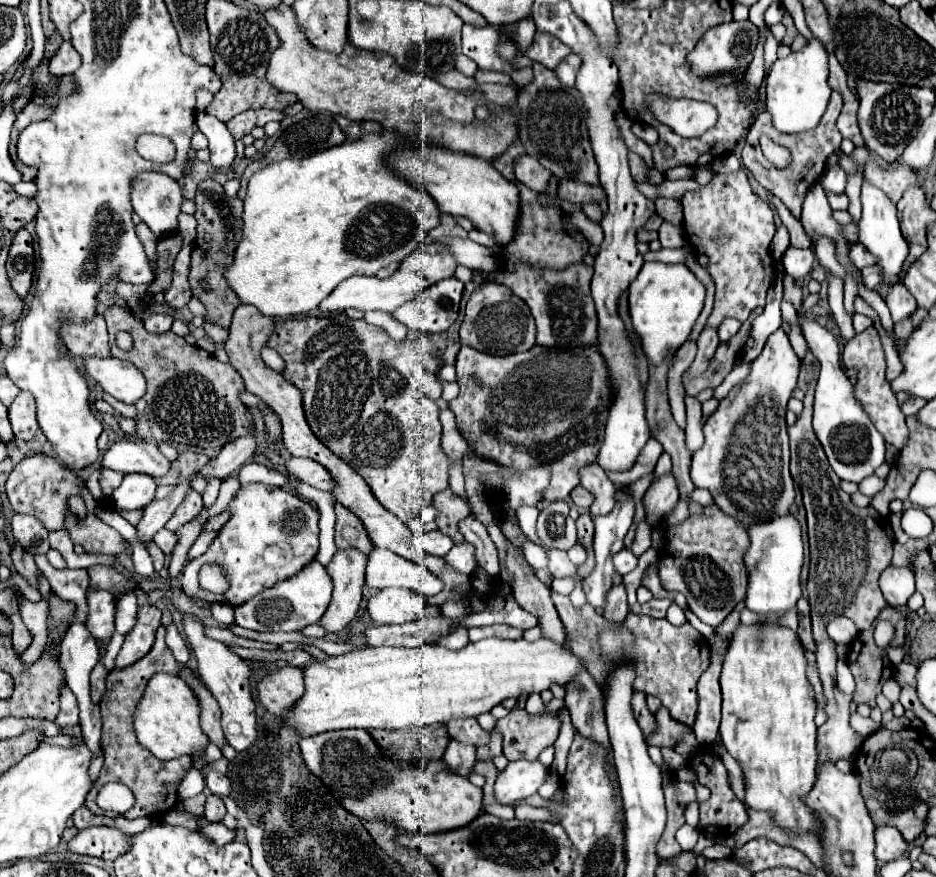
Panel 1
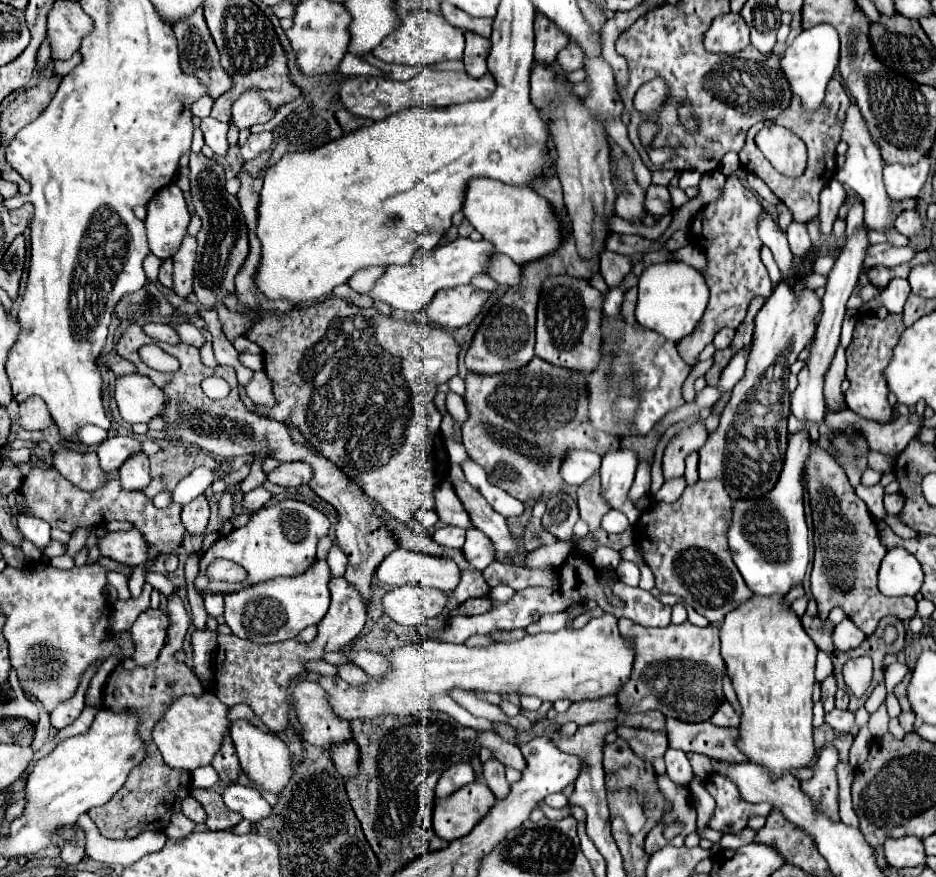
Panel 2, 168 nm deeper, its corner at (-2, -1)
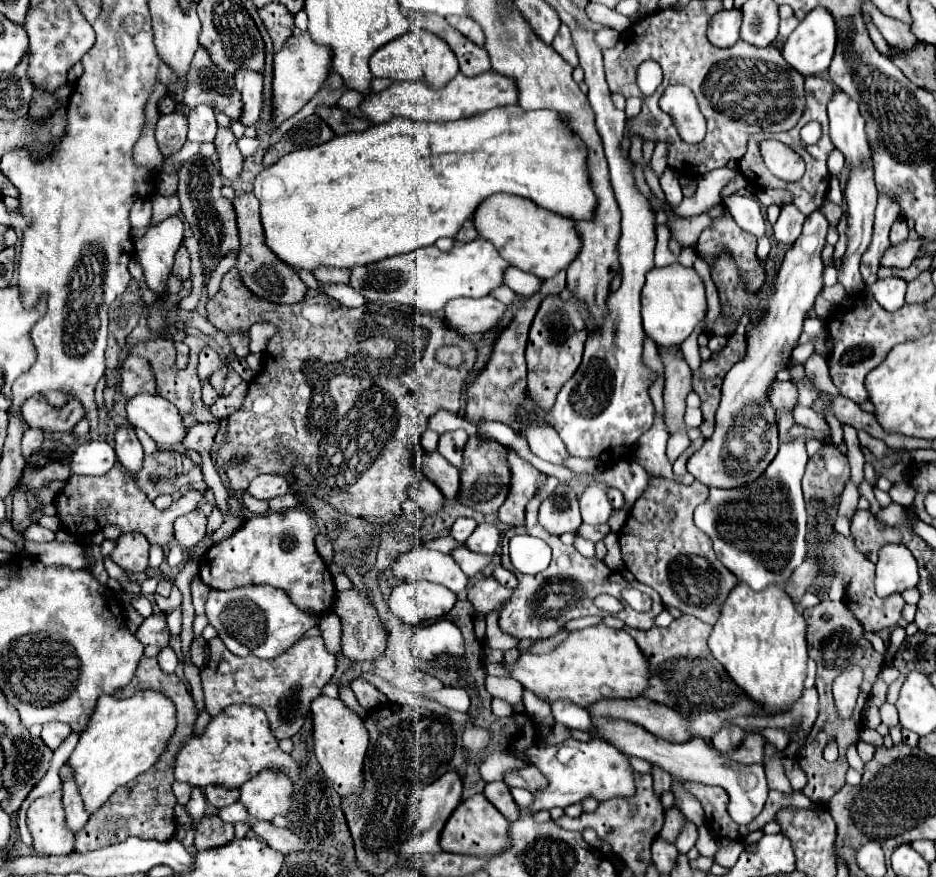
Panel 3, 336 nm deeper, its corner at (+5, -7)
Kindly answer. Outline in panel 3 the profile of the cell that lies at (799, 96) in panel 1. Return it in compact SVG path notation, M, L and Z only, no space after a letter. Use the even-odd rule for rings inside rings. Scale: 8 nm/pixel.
M815 7L813 11L809 11L807 19L801 21L795 27L795 31L787 37L781 53L793 69L801 71L801 75L805 75L805 77L811 77L811 75L821 75L823 71L827 71L827 67L833 59L835 43L837 43L837 27L835 27L833 15L829 11L825 11L823 7Z

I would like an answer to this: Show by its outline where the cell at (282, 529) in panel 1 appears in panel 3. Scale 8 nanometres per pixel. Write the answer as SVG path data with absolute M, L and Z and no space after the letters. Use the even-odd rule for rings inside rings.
M299 509L255 515L229 539L213 545L201 557L199 577L209 587L223 591L245 585L271 585L283 589L299 609L321 617L331 611L337 591L333 575L315 549L317 533L317 521Z

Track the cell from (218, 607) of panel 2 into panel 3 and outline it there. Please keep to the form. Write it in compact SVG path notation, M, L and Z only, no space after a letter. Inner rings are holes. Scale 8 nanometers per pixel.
M197 575L193 581L191 581L191 595L193 595L193 607L195 607L195 613L197 615L203 615L205 613L205 599L207 599L207 593L209 593L209 587L201 581L201 577Z

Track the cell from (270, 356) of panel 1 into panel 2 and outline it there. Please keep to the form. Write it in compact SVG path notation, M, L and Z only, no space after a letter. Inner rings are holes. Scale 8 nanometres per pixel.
M244 335L244 337L236 337L236 339L232 341L232 345L234 345L234 349L236 349L238 353L262 353L262 349L260 349L256 343L252 343L246 335Z

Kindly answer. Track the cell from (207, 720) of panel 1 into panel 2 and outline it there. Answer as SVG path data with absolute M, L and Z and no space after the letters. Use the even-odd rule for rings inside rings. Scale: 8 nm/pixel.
M224 735L220 751L212 759L212 767L218 771L222 781L236 781L236 775L240 771L240 763L238 763L234 743L232 743L230 735Z

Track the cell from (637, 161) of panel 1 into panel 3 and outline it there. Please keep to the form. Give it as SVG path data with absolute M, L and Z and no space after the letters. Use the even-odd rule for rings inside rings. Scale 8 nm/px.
M659 142L656 144L651 158L651 167L659 178L667 167L667 153L668 150L665 143Z

